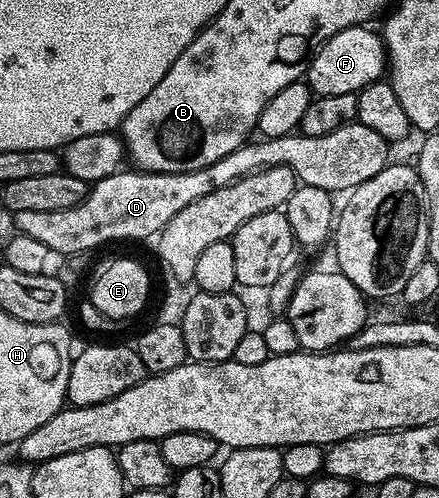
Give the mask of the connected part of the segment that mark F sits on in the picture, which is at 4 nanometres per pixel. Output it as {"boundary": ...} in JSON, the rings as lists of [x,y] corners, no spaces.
{"boundary":[[[364,23],[346,27],[313,53],[308,62],[306,84],[315,96],[357,94],[385,76],[386,50],[383,36],[377,30],[375,33],[368,28],[372,27]]]}

